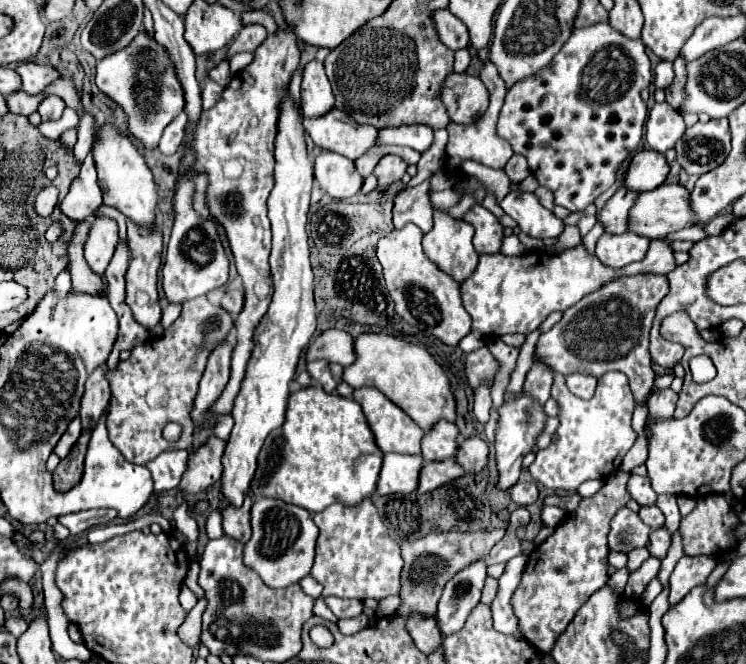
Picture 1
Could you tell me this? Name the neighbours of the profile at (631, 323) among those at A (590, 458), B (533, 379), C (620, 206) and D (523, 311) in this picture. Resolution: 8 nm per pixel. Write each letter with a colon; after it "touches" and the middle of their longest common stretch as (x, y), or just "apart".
A: touches (627, 378)
B: touches (546, 364)
C: apart
D: touches (610, 280)

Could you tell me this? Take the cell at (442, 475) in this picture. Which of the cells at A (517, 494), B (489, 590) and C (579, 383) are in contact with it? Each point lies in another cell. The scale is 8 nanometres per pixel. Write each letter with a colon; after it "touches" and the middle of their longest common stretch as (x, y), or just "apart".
A: apart
B: apart
C: apart

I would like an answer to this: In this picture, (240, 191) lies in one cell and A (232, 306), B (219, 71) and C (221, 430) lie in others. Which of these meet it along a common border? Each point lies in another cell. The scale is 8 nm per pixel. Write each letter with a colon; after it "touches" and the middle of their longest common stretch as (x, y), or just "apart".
A: touches (243, 301)
B: touches (229, 81)
C: touches (217, 419)

